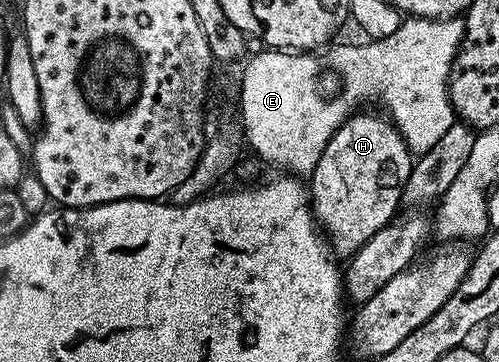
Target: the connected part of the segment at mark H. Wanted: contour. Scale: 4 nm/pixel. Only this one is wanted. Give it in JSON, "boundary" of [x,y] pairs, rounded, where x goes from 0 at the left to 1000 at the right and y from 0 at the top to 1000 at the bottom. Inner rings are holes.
{"boundary":[[[721,304],[691,331],[689,345],[661,381],[653,414],[637,436],[637,459],[621,481],[621,572],[647,649],[675,710],[703,713],[735,663],[749,657],[804,583],[810,517],[830,450],[806,370],[776,318],[752,320],[752,307]]]}

